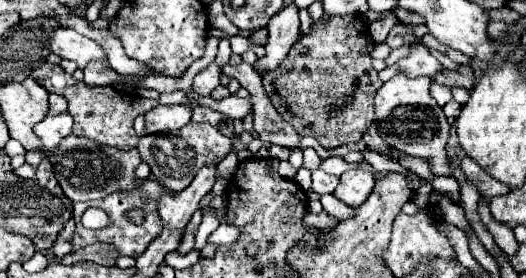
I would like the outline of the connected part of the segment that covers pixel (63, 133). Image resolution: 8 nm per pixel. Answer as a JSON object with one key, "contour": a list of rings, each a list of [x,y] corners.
{"contour":[[[67,112],[59,114],[59,116],[45,116],[35,126],[35,134],[43,142],[43,154],[45,156],[55,154],[55,148],[59,148],[59,142],[71,134],[71,126],[73,126],[73,120]]]}

